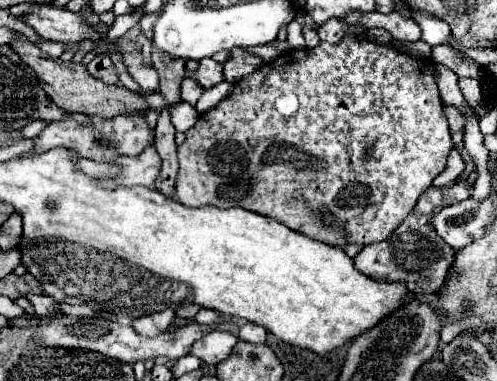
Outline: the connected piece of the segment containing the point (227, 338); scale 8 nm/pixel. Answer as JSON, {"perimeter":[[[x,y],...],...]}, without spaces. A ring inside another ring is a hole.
{"perimeter":[[[211,330],[193,344],[191,354],[205,364],[219,364],[233,352],[237,342],[239,342],[239,336],[235,336],[233,332]]]}

